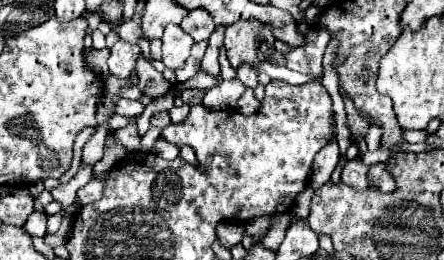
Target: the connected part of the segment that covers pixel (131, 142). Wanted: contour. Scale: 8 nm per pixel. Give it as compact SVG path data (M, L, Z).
M135 122L133 124L127 124L127 126L123 126L123 128L119 128L119 130L113 130L111 134L109 134L113 140L117 140L117 142L123 142L123 146L127 148L127 150L139 150L139 134L137 134L137 126L135 126Z

